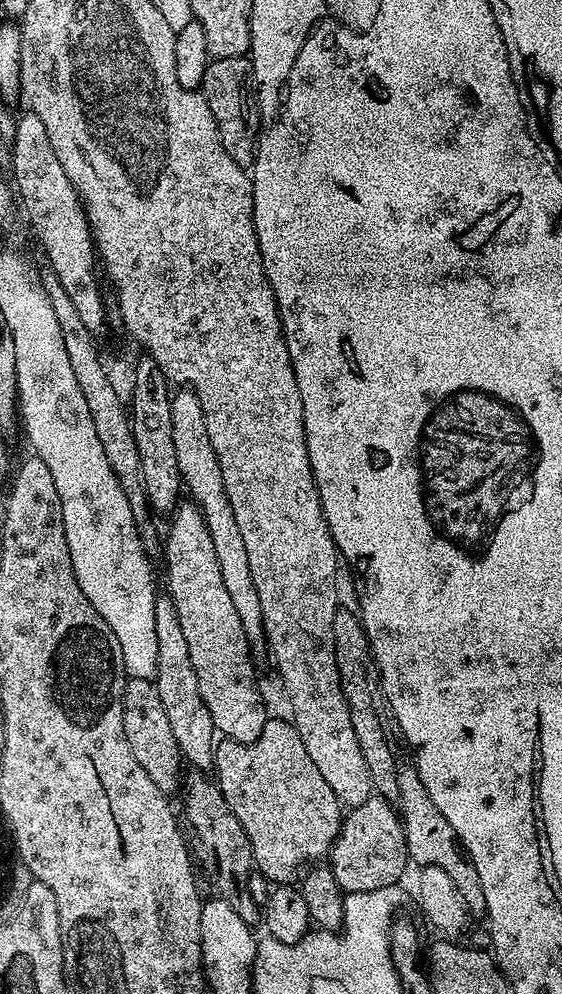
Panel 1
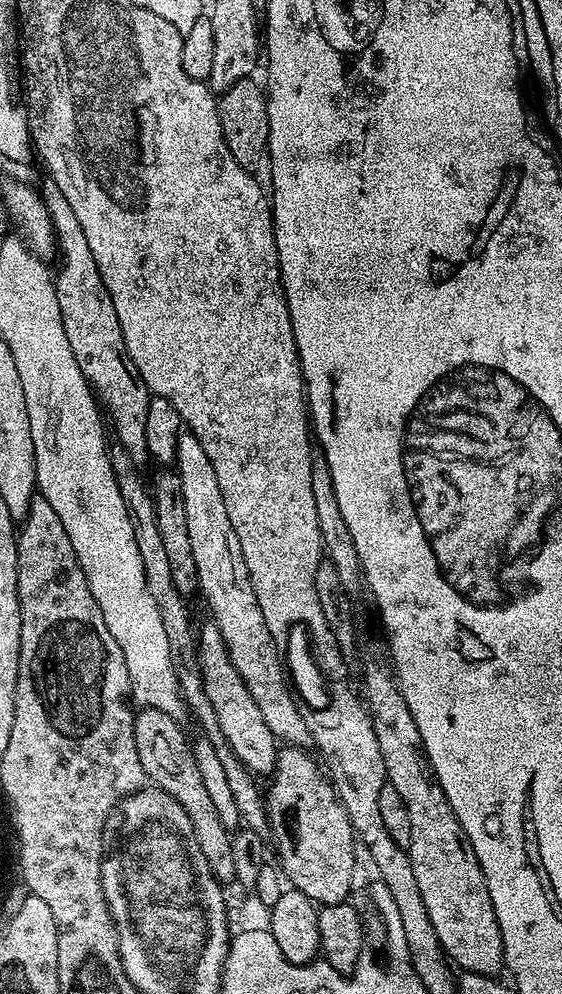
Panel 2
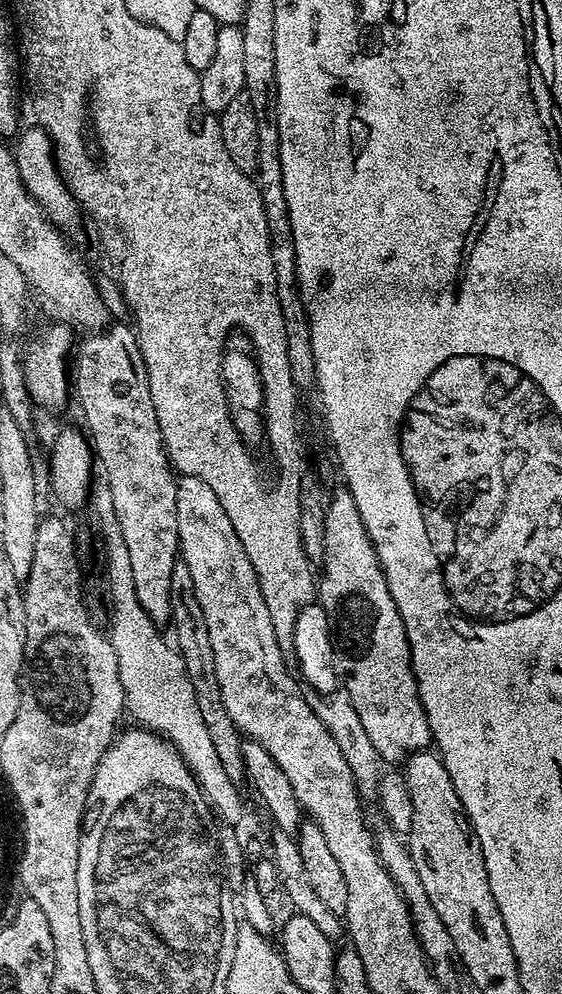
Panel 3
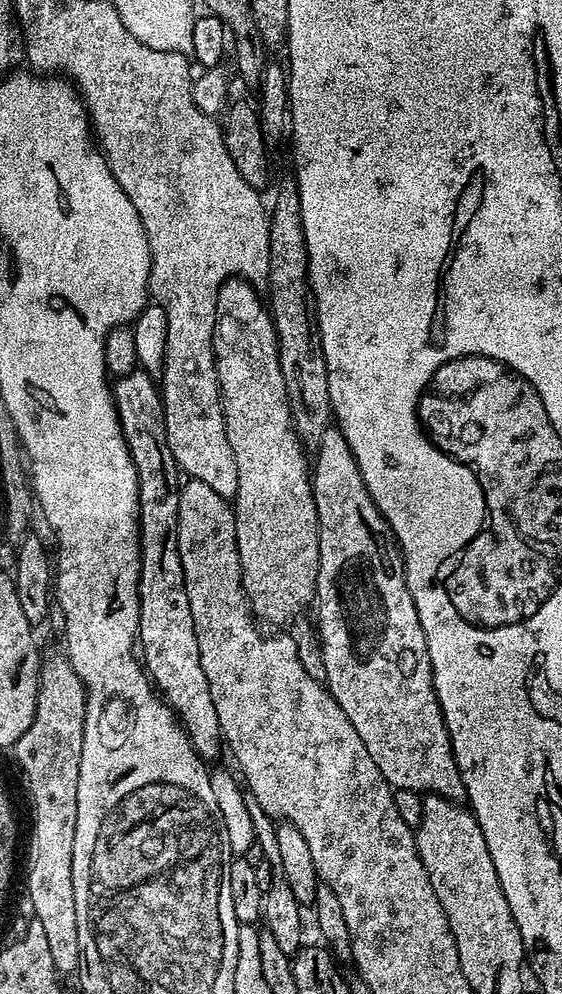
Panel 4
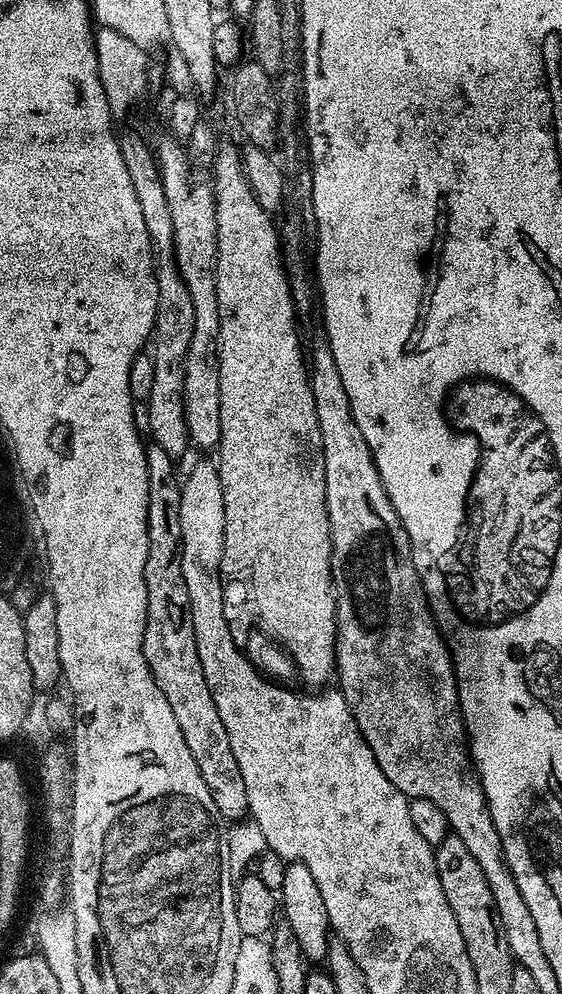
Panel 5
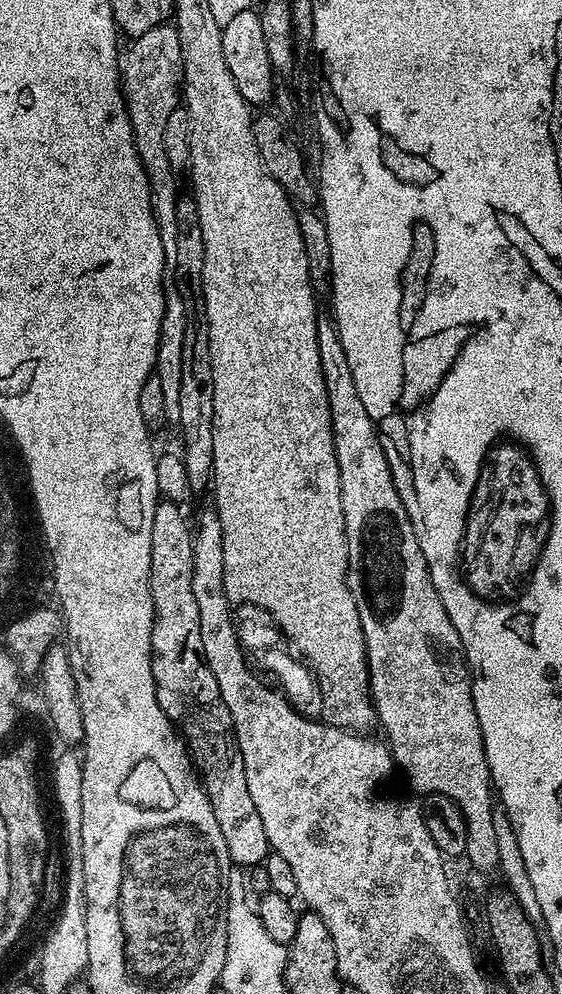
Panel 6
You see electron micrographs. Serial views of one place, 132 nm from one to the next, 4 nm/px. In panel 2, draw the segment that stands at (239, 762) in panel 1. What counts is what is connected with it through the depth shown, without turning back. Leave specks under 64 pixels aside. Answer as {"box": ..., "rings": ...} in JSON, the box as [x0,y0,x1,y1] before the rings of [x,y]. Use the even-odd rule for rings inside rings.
{"box":[264,746,358,906],"rings":[[[284,746],[279,749],[276,753],[276,766],[270,773],[270,779],[268,788],[266,784],[266,795],[264,797],[265,806],[268,812],[268,827],[270,829],[270,837],[276,843],[276,856],[275,859],[278,861],[280,868],[290,878],[292,887],[296,888],[302,894],[306,894],[306,898],[310,898],[313,904],[317,906],[323,906],[325,904],[343,904],[349,899],[348,896],[352,892],[352,883],[356,880],[356,848],[358,852],[358,841],[356,839],[356,833],[353,832],[350,826],[350,818],[346,818],[346,810],[340,804],[340,799],[336,797],[336,791],[332,789],[331,783],[322,771],[321,765],[314,759],[311,751],[305,750],[300,746]]]}

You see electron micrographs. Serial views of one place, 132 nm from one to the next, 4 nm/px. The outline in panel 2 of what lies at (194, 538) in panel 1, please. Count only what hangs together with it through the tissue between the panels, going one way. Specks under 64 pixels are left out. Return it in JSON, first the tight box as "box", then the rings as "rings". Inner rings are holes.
{"box":[196,622,278,774],"rings":[[[215,622],[199,625],[196,637],[196,653],[202,670],[202,682],[206,686],[206,695],[214,706],[214,714],[218,717],[218,726],[222,729],[222,738],[226,738],[228,749],[241,760],[254,774],[271,773],[276,766],[278,741],[270,726],[266,726],[266,718],[262,718],[262,710],[258,710],[258,702],[246,690],[246,682],[242,682],[242,674],[230,662],[230,654],[226,650],[226,642],[222,642],[222,634]]]}

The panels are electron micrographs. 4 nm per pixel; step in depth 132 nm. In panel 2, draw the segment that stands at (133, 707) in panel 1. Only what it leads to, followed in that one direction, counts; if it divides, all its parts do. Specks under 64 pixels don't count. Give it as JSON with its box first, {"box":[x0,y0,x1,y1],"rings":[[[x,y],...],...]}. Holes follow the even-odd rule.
{"box":[134,707,236,885],"rings":[[[141,707],[135,713],[135,717],[134,746],[138,746],[138,762],[142,762],[145,777],[184,807],[190,818],[190,826],[194,828],[194,838],[202,854],[206,854],[206,862],[210,870],[221,885],[231,885],[236,875],[230,832],[222,826],[217,807],[214,806],[206,786],[203,785],[202,774],[199,773],[198,764],[194,759],[191,741],[180,729],[181,721],[162,710],[146,707]]]}

